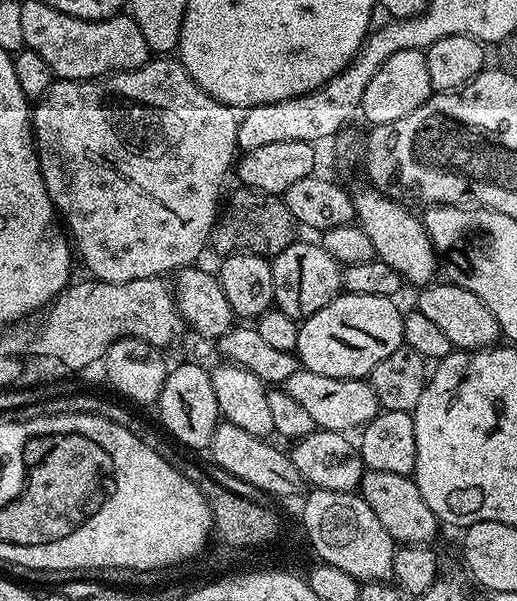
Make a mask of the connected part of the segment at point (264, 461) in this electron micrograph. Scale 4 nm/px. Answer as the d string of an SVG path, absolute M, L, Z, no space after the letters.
M221 420L214 431L214 439L210 446L210 454L220 469L225 469L232 477L237 477L244 485L252 489L261 489L264 493L273 493L276 497L288 497L299 485L302 478L298 467L294 467L291 456L272 446L271 440L250 435L250 431L242 431L242 427L234 427L234 423Z

